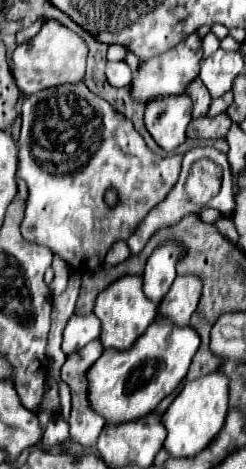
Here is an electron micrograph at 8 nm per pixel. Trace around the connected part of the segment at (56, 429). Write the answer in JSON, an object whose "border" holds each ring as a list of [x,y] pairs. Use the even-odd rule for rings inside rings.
{"border":[[[54,414],[46,426],[46,440],[42,442],[42,446],[50,448],[62,440],[68,440],[68,422],[62,414]]]}

